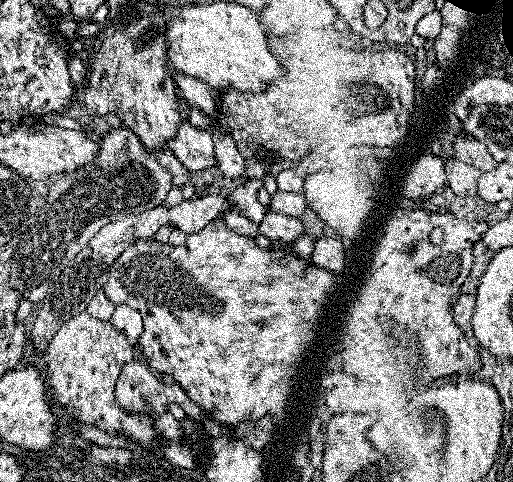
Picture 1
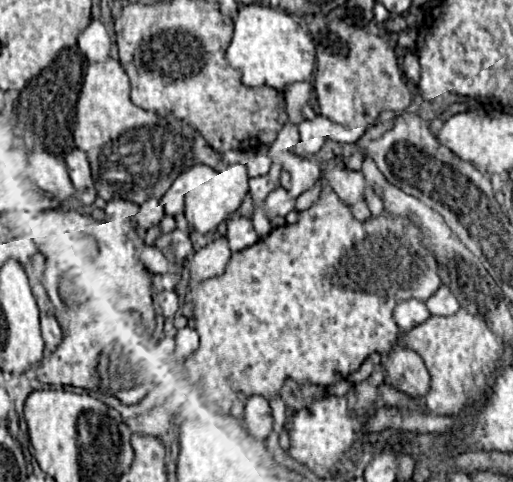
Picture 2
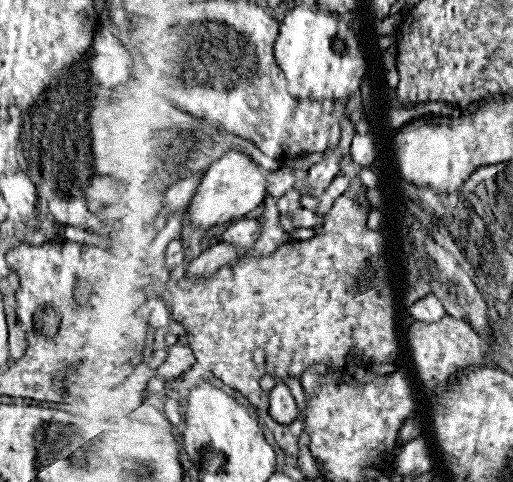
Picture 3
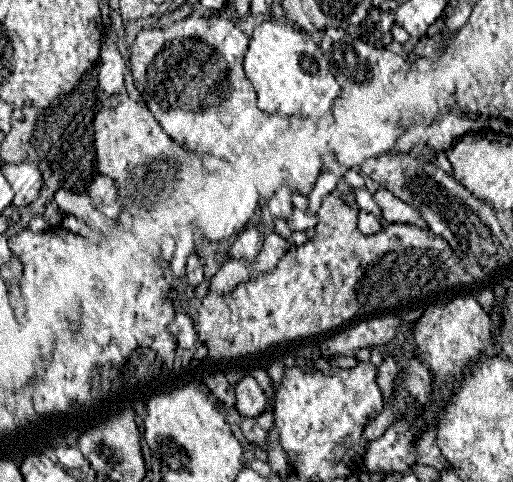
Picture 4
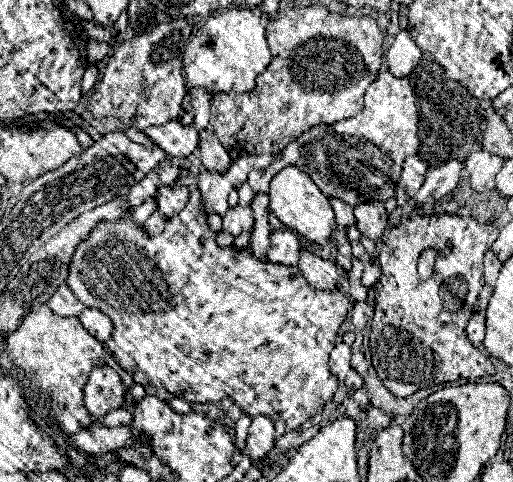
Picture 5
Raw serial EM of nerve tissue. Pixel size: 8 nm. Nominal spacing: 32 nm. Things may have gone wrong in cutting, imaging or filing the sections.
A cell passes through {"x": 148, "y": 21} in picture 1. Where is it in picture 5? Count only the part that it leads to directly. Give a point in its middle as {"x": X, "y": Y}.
{"x": 142, "y": 83}

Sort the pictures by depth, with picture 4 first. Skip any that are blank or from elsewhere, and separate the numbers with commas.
4, 3, 5, 2, 1

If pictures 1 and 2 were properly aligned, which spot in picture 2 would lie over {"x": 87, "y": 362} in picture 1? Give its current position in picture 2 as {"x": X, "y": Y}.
{"x": 456, "y": 358}

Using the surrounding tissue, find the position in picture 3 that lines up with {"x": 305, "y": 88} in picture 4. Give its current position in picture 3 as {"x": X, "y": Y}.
{"x": 336, "y": 71}

